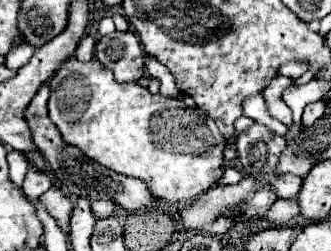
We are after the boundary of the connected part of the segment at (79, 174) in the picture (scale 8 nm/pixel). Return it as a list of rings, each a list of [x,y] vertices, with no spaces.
[[[43,85],[37,91],[37,95],[33,97],[33,101],[29,103],[29,107],[25,111],[25,119],[29,123],[33,143],[37,145],[41,155],[47,159],[57,183],[61,183],[61,189],[67,191],[69,195],[75,193],[77,197],[85,197],[89,201],[93,201],[93,199],[111,199],[127,211],[135,211],[135,209],[141,209],[141,207],[153,207],[153,195],[149,193],[145,183],[141,183],[139,179],[125,177],[125,175],[119,175],[115,171],[109,171],[107,167],[103,167],[99,163],[93,163],[93,159],[89,159],[79,147],[73,147],[69,143],[65,143],[61,139],[61,133],[57,131],[57,127],[49,119],[47,101],[49,101],[49,85]]]

